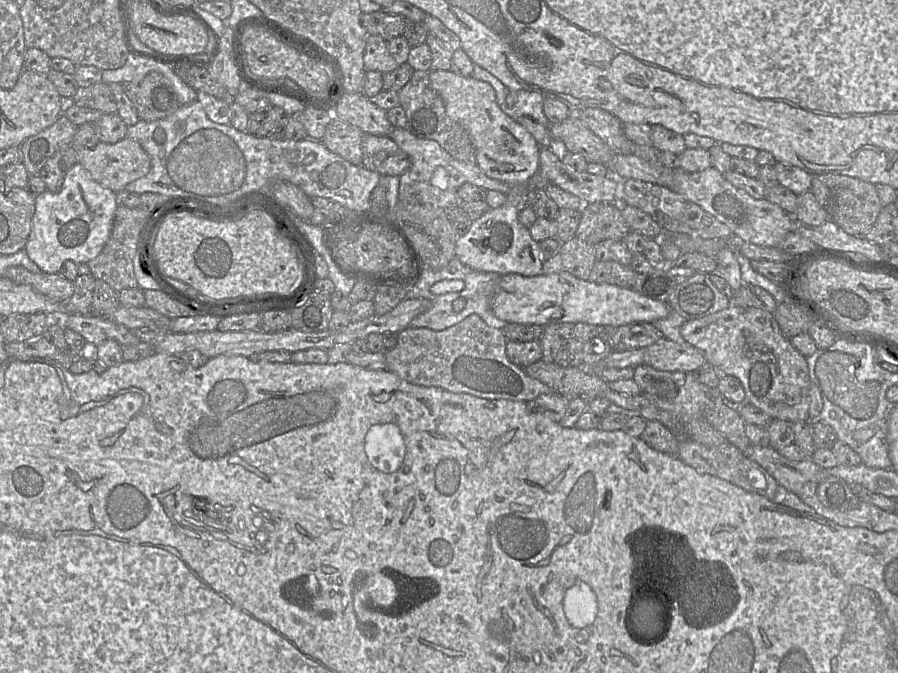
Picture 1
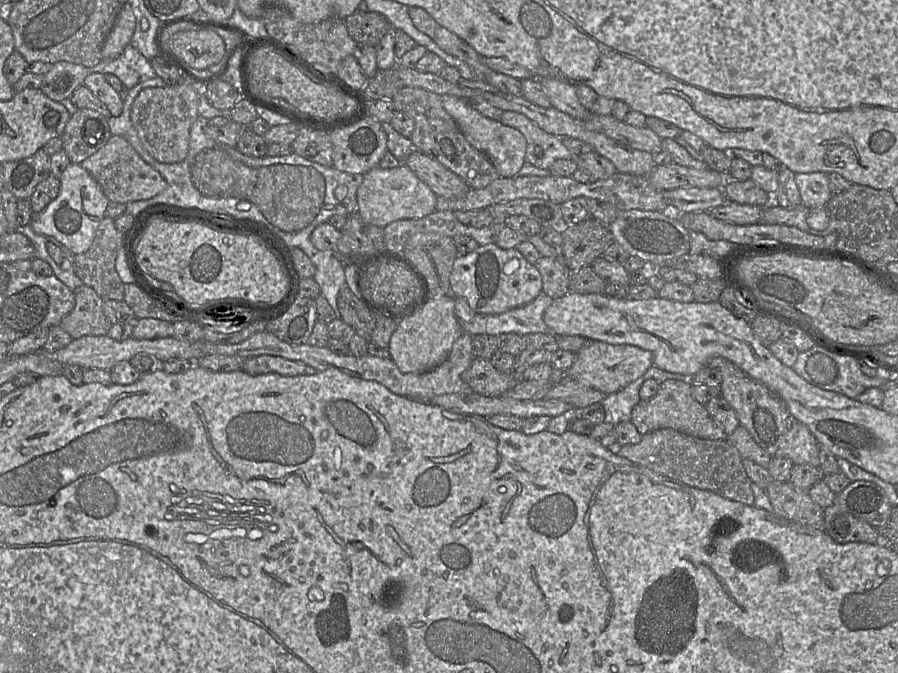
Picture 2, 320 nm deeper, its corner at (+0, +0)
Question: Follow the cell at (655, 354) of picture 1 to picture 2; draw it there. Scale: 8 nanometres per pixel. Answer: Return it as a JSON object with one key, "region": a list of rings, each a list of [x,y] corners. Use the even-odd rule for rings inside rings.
{"region":[[[589,341],[576,353],[576,360],[569,369],[569,374],[572,380],[609,395],[624,389],[651,366],[653,366],[653,354],[648,350],[629,344]]]}

